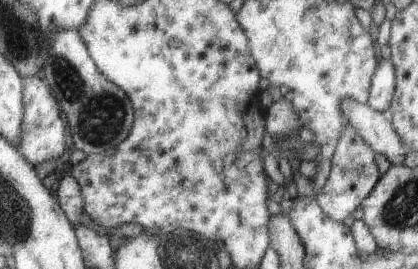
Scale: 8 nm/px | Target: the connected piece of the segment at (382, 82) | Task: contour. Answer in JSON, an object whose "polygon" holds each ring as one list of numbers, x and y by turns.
{"polygon":[[380,60,378,68,372,76,370,84,370,98,367,103,376,111,389,111,394,92,396,90,396,74,390,60]]}

